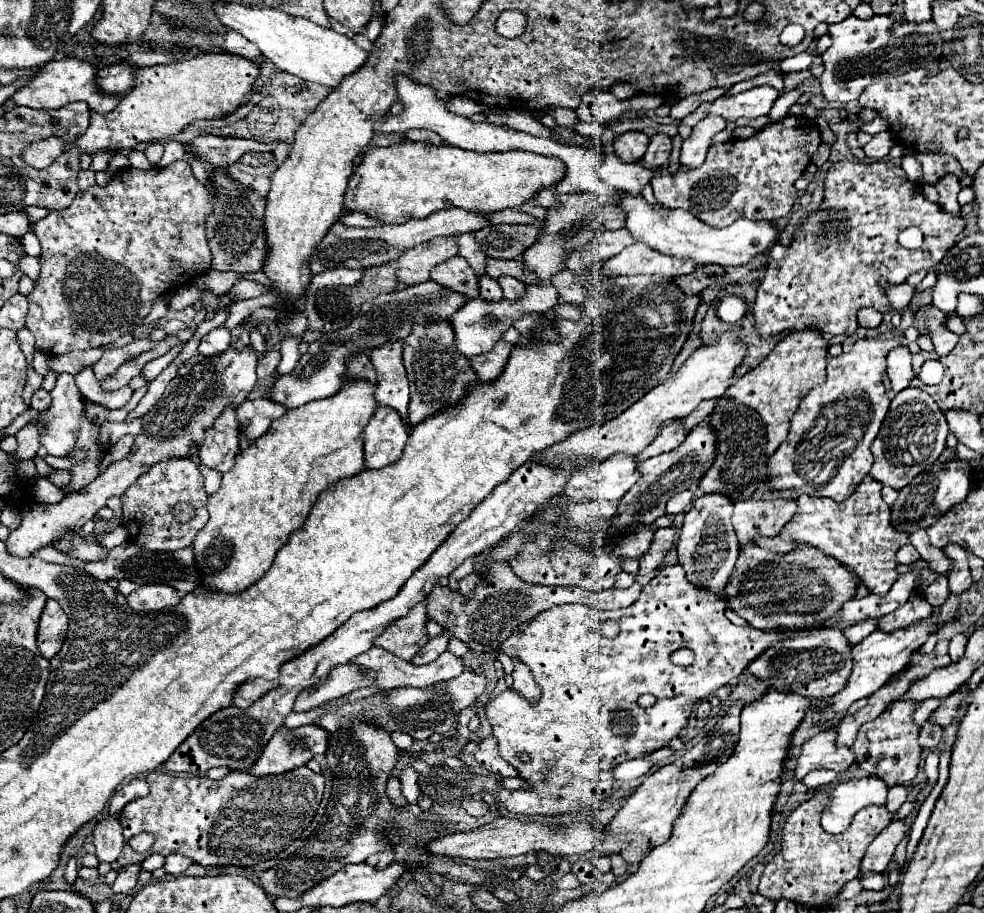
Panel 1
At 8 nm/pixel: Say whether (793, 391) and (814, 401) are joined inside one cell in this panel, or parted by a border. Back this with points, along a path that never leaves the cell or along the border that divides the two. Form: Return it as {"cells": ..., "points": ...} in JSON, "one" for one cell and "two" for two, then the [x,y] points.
{"cells":"two","points":[[767,467],[769,458],[787,439],[790,423],[799,409],[801,400],[815,386],[825,383],[826,361],[828,357]]}

